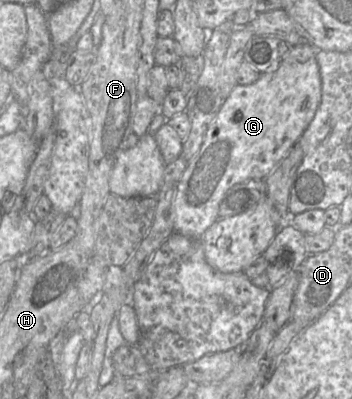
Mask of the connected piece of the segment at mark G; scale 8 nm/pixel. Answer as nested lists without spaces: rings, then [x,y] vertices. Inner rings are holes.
[[[308,42],[289,48],[279,63],[250,85],[236,85],[210,123],[198,153],[175,184],[169,208],[174,233],[200,239],[216,220],[219,205],[234,185],[263,179],[296,145],[321,101],[317,49]]]

